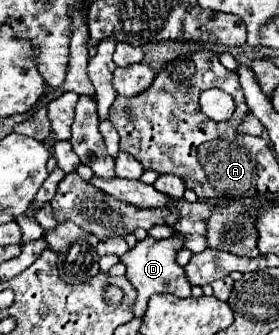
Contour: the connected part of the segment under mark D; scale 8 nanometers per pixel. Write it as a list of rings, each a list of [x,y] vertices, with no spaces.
[[[173,234],[173,238],[169,238],[169,240],[153,240],[151,236],[147,236],[145,240],[139,240],[129,252],[125,252],[121,256],[121,262],[127,266],[125,274],[137,290],[137,302],[135,302],[135,308],[133,308],[135,316],[145,314],[147,302],[153,294],[171,292],[171,294],[177,294],[179,298],[191,296],[191,284],[187,282],[183,268],[175,262],[175,252],[181,246],[183,246],[183,240],[181,240],[179,234]]]

